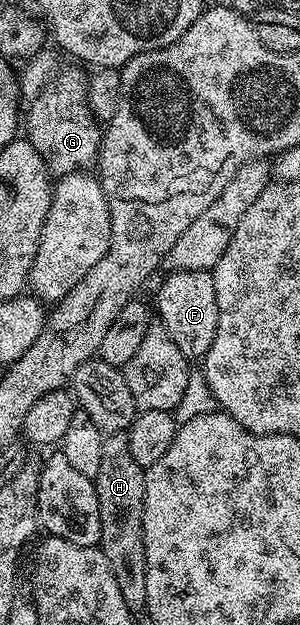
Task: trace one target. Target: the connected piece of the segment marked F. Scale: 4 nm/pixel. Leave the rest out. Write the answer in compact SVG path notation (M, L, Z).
M173 272L164 277L163 285L159 288L158 319L169 330L173 342L177 342L177 350L181 350L188 361L198 361L207 355L217 334L219 311L213 275L211 272Z

